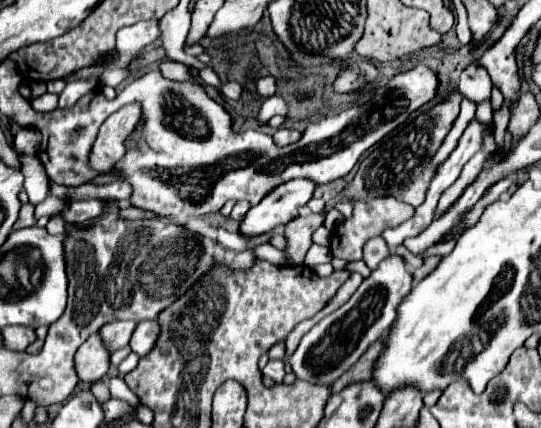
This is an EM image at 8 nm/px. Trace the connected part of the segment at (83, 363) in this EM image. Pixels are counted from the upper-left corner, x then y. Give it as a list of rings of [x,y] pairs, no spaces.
[[[93,333],[77,351],[75,355],[77,375],[85,383],[99,381],[109,369],[109,351],[101,341],[99,333]]]

